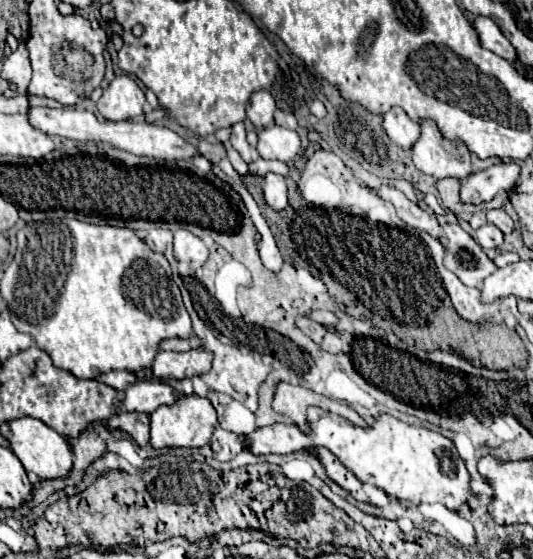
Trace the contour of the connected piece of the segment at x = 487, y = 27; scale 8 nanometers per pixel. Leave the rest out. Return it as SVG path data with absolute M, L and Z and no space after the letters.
M478 16L474 22L472 22L472 28L476 30L478 34L478 40L484 48L492 50L494 54L502 56L504 60L512 62L516 58L516 50L512 48L512 44L506 40L506 36L500 32L500 28L496 26L496 22L492 18L486 18L486 16Z

